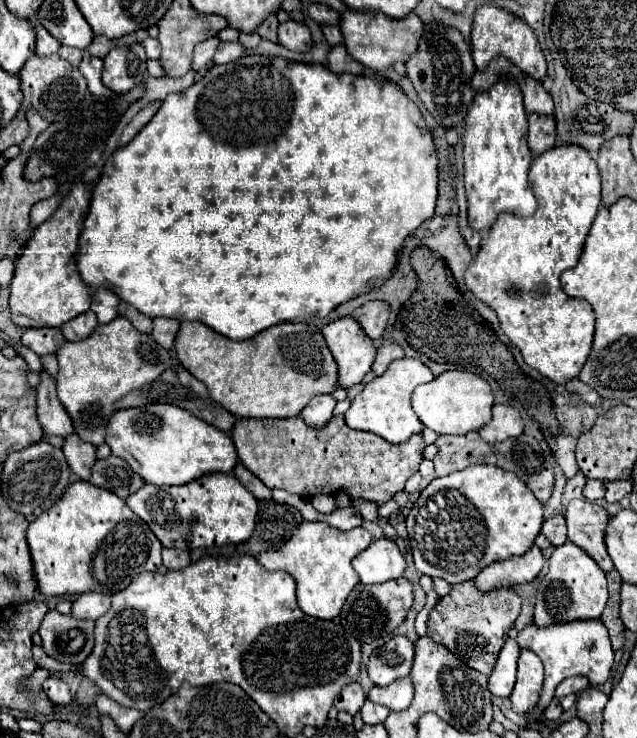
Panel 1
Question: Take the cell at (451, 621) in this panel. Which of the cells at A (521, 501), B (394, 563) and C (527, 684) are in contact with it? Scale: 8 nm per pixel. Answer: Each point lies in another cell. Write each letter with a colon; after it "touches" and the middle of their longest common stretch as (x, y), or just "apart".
A: touches (463, 581)
B: apart
C: apart

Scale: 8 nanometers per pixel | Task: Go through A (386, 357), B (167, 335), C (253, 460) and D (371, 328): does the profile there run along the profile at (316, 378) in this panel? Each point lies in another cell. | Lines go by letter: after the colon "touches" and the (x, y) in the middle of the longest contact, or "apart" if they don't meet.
A: apart
B: touches (175, 338)
C: touches (268, 417)
D: apart

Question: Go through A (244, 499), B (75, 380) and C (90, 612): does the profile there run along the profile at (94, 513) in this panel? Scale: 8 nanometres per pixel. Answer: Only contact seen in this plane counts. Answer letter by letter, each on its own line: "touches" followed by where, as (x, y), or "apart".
A: touches (145, 522)
B: apart
C: touches (92, 592)

